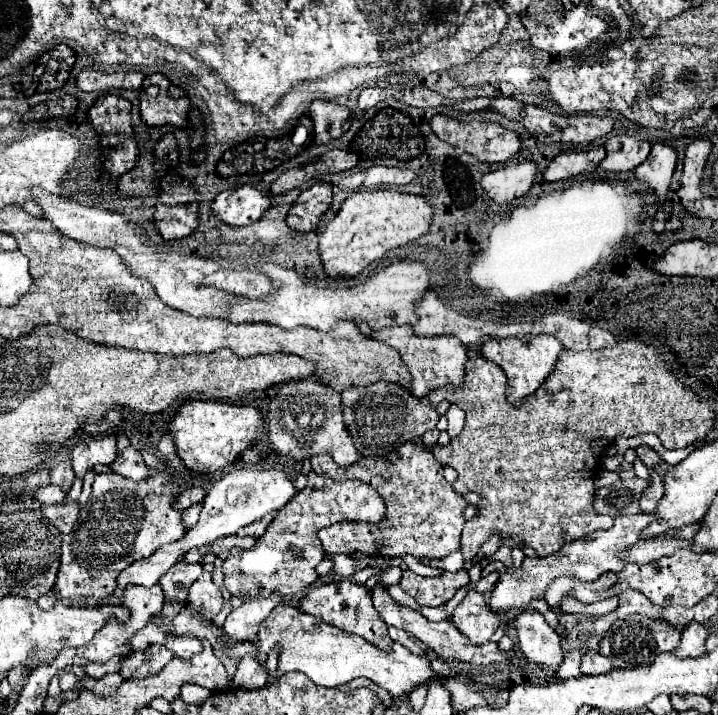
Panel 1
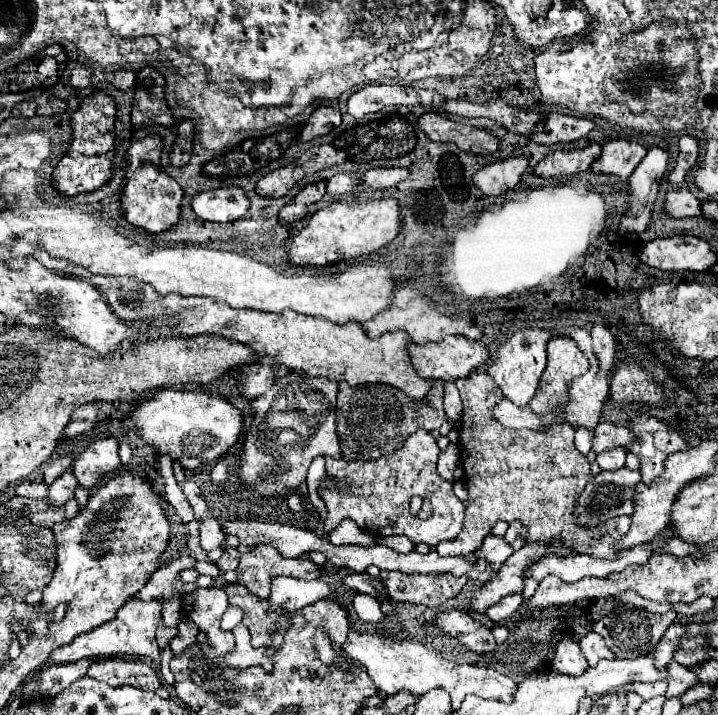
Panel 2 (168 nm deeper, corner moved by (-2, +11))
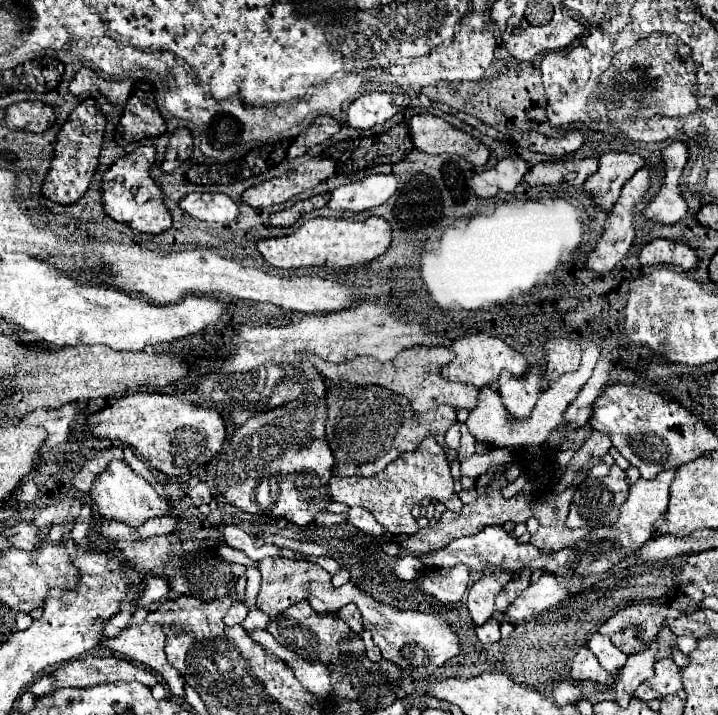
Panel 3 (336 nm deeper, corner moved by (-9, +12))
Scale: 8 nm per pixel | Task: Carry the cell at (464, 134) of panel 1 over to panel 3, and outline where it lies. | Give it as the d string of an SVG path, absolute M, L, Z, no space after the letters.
M432 114L412 116L408 126L410 126L414 146L422 152L428 152L428 154L452 152L452 154L464 156L474 166L482 166L490 158L490 150L484 142L472 138L464 130L450 126L446 120L438 116L432 116Z

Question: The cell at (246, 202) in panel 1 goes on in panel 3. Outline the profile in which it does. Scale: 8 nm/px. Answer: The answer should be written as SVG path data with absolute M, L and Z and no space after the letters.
M188 194L180 200L180 208L186 210L190 216L208 222L232 222L240 208L238 204L226 194Z

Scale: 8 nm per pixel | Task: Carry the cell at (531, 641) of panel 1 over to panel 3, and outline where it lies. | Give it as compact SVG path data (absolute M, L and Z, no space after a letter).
M582 646L576 652L570 670L572 670L570 674L574 680L594 680L594 682L606 684L606 686L612 682L612 674L606 672L604 668L600 668L598 658L586 646Z

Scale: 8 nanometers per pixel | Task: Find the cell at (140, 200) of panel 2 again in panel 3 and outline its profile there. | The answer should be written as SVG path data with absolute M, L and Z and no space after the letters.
M140 146L134 152L122 156L116 164L112 164L102 180L102 202L106 214L116 222L124 222L130 228L146 234L162 234L172 226L172 214L164 204L164 190L150 176L154 160L154 146Z

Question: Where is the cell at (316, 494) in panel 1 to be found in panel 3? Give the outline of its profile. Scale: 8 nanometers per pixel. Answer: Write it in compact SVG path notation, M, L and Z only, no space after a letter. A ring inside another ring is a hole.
M268 556L258 562L258 568L262 572L262 584L258 592L258 608L266 612L270 618L276 614L288 610L292 604L304 600L304 584L306 582L330 582L332 576L322 570L322 566L314 562L296 562L296 560L284 560L280 556ZM286 582L286 584L284 584Z

